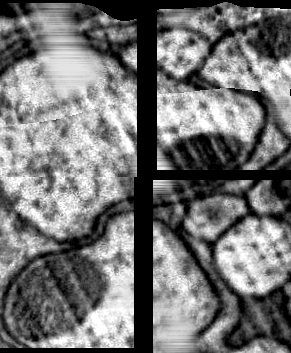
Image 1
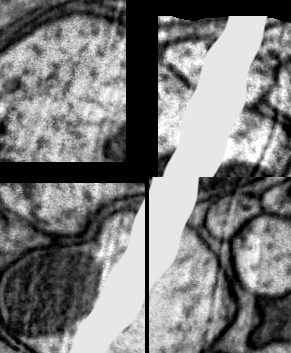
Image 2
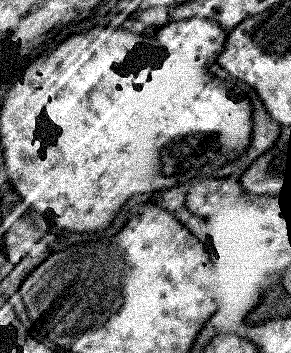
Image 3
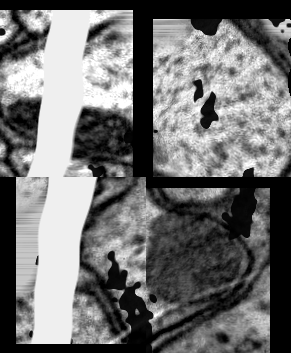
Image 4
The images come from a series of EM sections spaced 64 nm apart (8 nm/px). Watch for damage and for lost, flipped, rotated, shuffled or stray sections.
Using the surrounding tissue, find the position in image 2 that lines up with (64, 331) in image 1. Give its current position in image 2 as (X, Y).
(51, 328)

